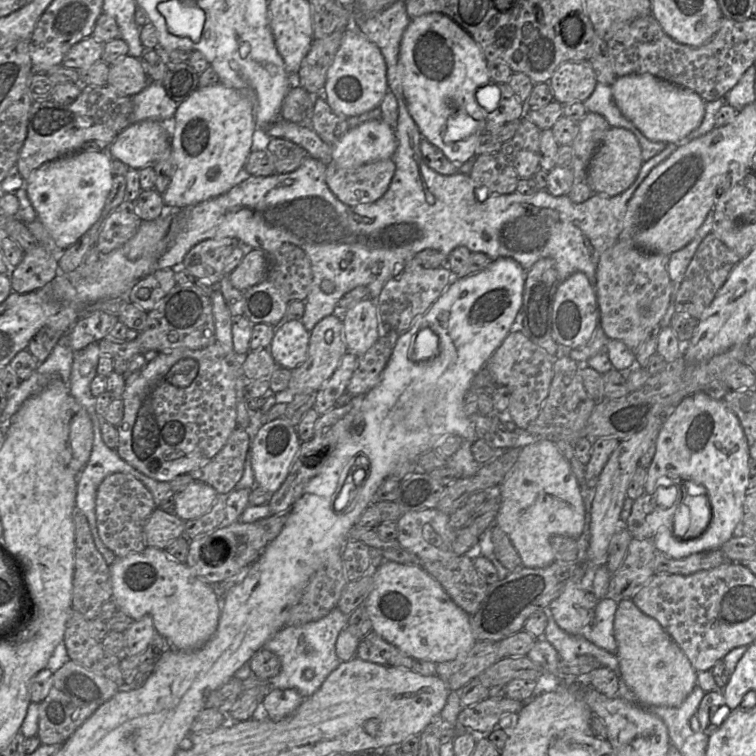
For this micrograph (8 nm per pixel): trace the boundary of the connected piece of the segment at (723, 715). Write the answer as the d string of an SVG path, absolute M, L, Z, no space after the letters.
M720 689L707 692L697 709L696 717L700 732L711 736L725 722L730 714L725 698Z

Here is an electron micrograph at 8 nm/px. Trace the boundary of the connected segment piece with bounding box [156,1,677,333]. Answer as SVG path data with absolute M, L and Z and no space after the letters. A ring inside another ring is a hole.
M397 1L374 15L363 15L358 9L353 15L352 24L355 22L357 30L380 49L387 67L389 91L395 95L398 104L395 129L397 148L392 157L396 169L390 187L383 197L373 203L357 206L342 203L326 183L327 166L311 156L306 157L298 169L289 173L254 177L242 171L239 175L240 182L228 192L178 212L170 226L170 246L159 258L156 270L172 268L177 272L190 249L207 239L235 238L266 254L272 254L285 243L292 243L306 252L313 273L313 281L304 301L305 311L301 319L309 333L319 321L333 315L342 297L358 286L367 287L369 298L376 302L385 284L398 276L405 264L425 249L435 249L448 256L454 248L465 246L472 253L484 253L492 260L511 258L525 271L531 269L538 260L551 258L555 262L560 282L575 272L583 272L594 285L600 256L618 241L623 230L628 202L650 171L665 161L676 150L677 145L667 144L659 154L644 162L634 183L616 196L594 193L585 202L575 203L568 195L553 196L546 189L533 195L523 195L518 192L488 195L484 201L479 201L476 197L475 185L469 175L461 172L454 175L439 174L429 168L423 159L420 150L422 135L407 110L400 65L401 39L410 21L405 3L402 1ZM376 262L383 263L379 274L373 274L371 271L372 264Z

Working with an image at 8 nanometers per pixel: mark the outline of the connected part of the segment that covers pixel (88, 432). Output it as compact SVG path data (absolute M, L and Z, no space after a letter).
M79 409L73 416L70 424L69 446L72 458L68 467L76 471L76 475L87 464L93 446L93 423L84 409Z

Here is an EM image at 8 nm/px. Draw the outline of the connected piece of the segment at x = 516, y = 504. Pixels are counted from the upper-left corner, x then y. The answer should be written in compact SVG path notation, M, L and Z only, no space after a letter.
M541 439L521 448L519 458L500 485L496 525L510 538L523 565L545 567L555 559L552 538L578 538L585 527L586 509L580 486L570 464L556 444Z

